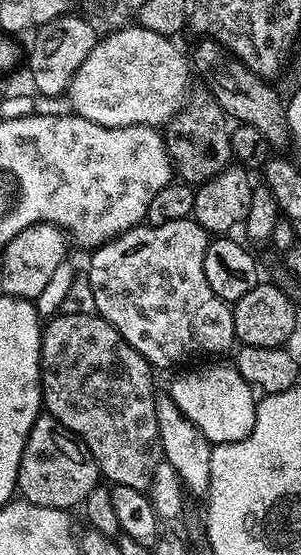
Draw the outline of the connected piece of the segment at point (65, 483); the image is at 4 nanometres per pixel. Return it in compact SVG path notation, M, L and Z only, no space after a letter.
M42 413L27 435L16 478L19 496L27 503L61 509L79 508L100 483L100 474L89 449L53 416Z

